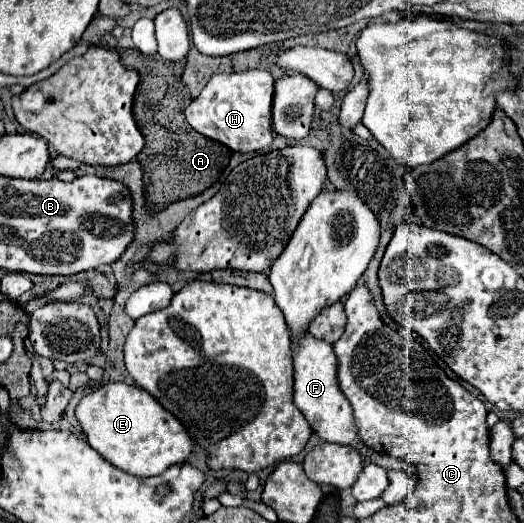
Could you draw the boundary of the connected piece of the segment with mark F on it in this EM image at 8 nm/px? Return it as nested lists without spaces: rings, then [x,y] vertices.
[[[305,331],[299,343],[293,345],[293,361],[295,361],[295,405],[303,411],[313,431],[323,441],[351,445],[361,455],[373,453],[369,447],[363,447],[363,443],[359,443],[359,437],[355,435],[355,421],[351,419],[351,405],[347,397],[343,395],[343,391],[339,389],[339,381],[337,381],[337,355],[333,351],[333,345]]]

